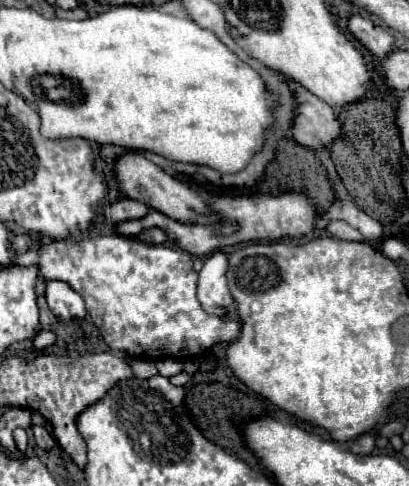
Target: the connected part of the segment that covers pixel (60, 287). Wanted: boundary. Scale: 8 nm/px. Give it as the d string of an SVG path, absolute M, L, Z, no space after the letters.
M46 281L46 301L52 313L60 319L80 319L86 315L84 299L64 281Z

